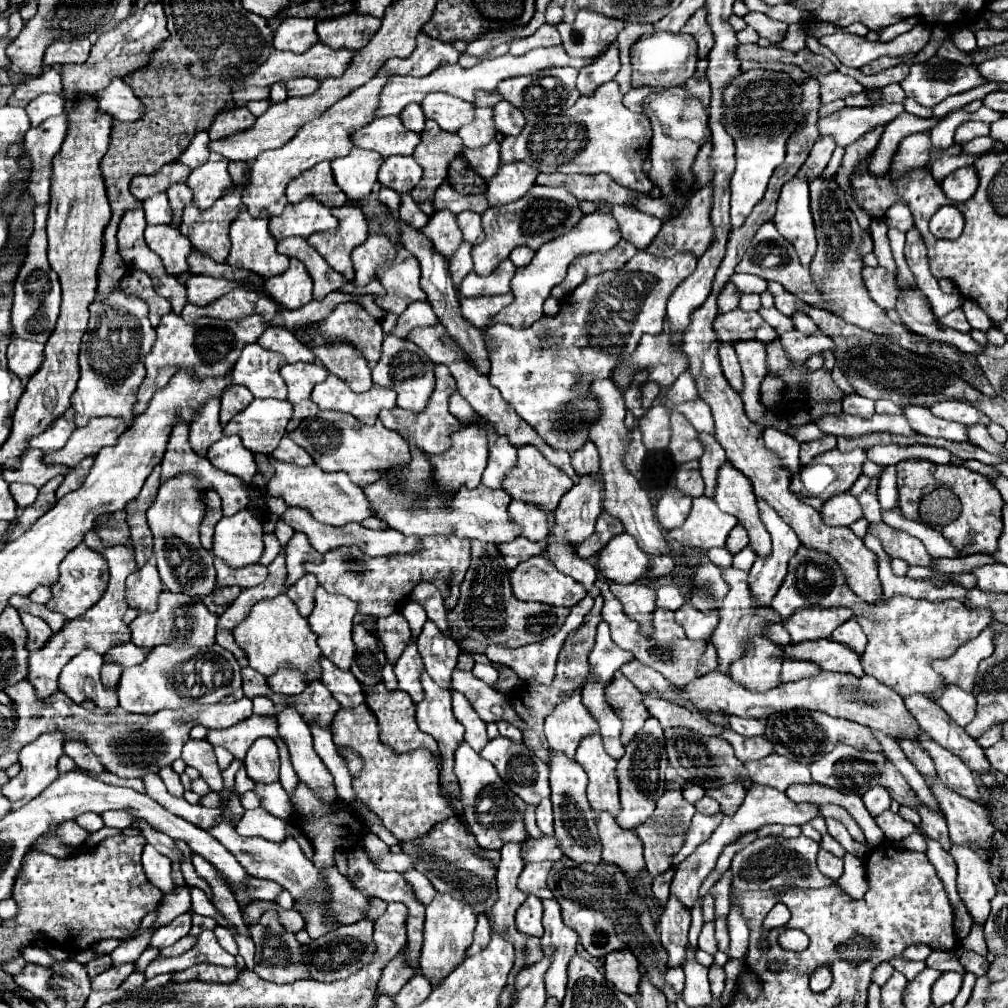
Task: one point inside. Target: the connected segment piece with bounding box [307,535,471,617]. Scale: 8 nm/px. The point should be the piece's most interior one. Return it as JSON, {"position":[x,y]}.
{"position":[378,585]}

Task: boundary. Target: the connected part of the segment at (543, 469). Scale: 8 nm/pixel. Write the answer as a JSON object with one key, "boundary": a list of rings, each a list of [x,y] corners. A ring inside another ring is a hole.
{"boundary":[[[519,447],[517,449],[517,463],[515,467],[507,473],[507,477],[503,479],[503,489],[507,493],[511,493],[513,499],[521,499],[521,501],[533,501],[539,507],[543,507],[547,513],[553,513],[559,499],[573,487],[573,481],[559,471],[559,467],[551,465],[535,447]]]}

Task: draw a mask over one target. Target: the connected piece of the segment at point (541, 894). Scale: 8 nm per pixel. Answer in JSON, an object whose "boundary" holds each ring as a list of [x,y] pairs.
{"boundary":[[[529,863],[523,869],[523,875],[519,875],[517,887],[527,893],[527,895],[535,895],[539,899],[553,899],[551,891],[547,889],[547,873],[551,871],[553,863]]]}

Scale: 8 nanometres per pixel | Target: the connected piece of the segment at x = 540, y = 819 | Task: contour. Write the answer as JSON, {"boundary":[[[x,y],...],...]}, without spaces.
{"boundary":[[[543,799],[537,809],[537,825],[545,835],[553,835],[553,809],[551,809],[551,799]]]}

